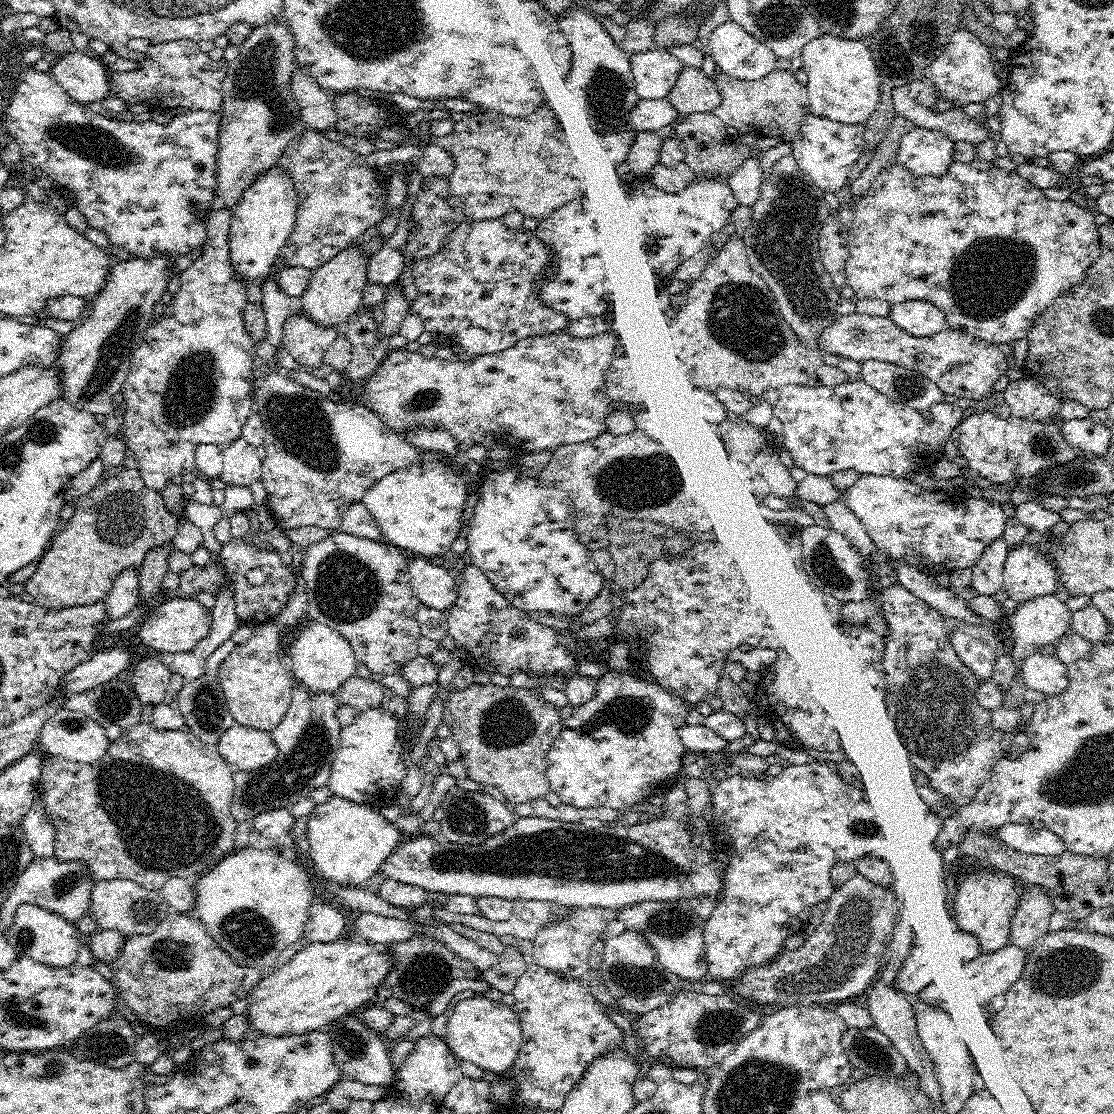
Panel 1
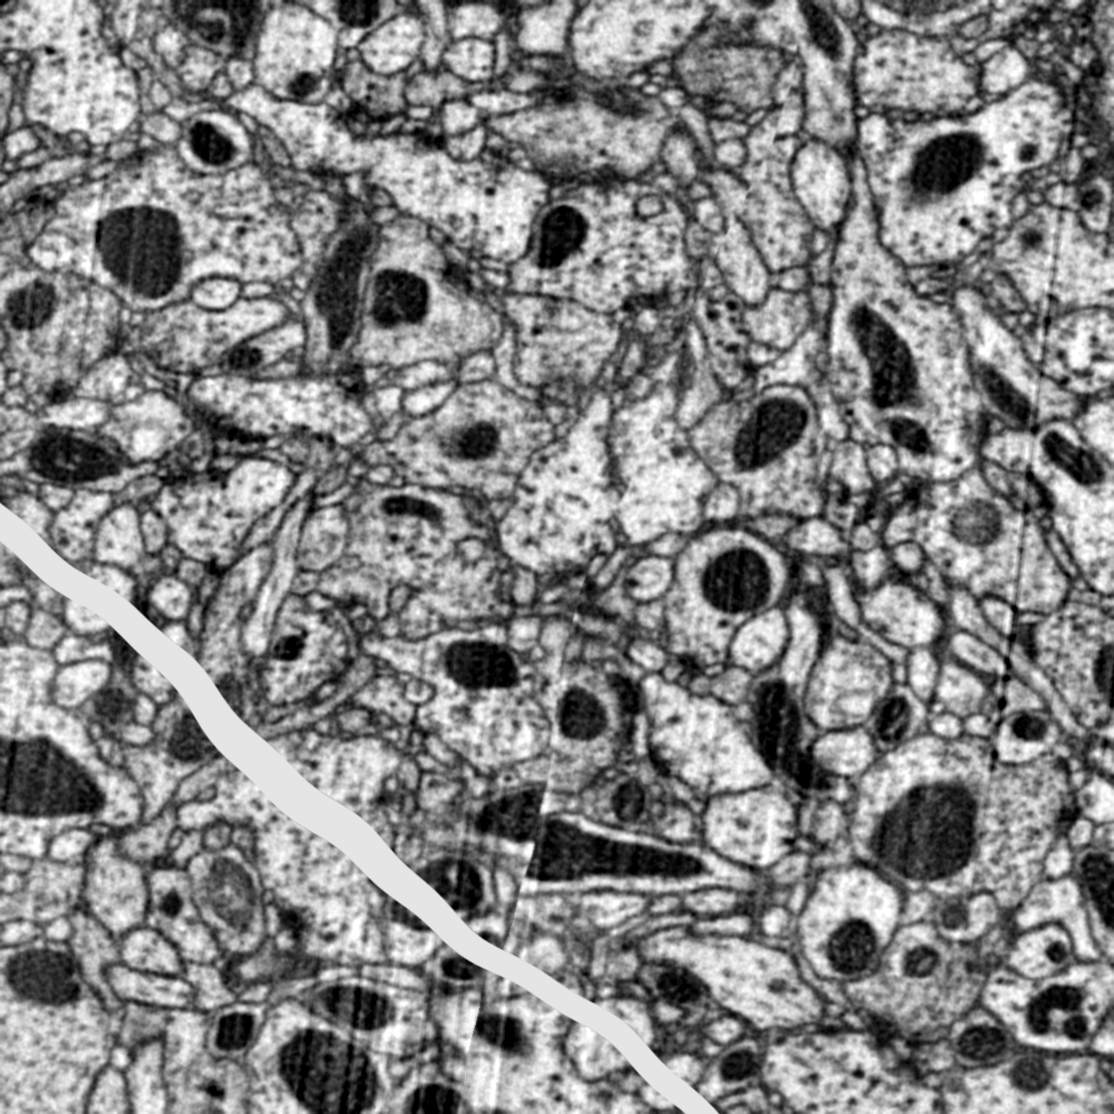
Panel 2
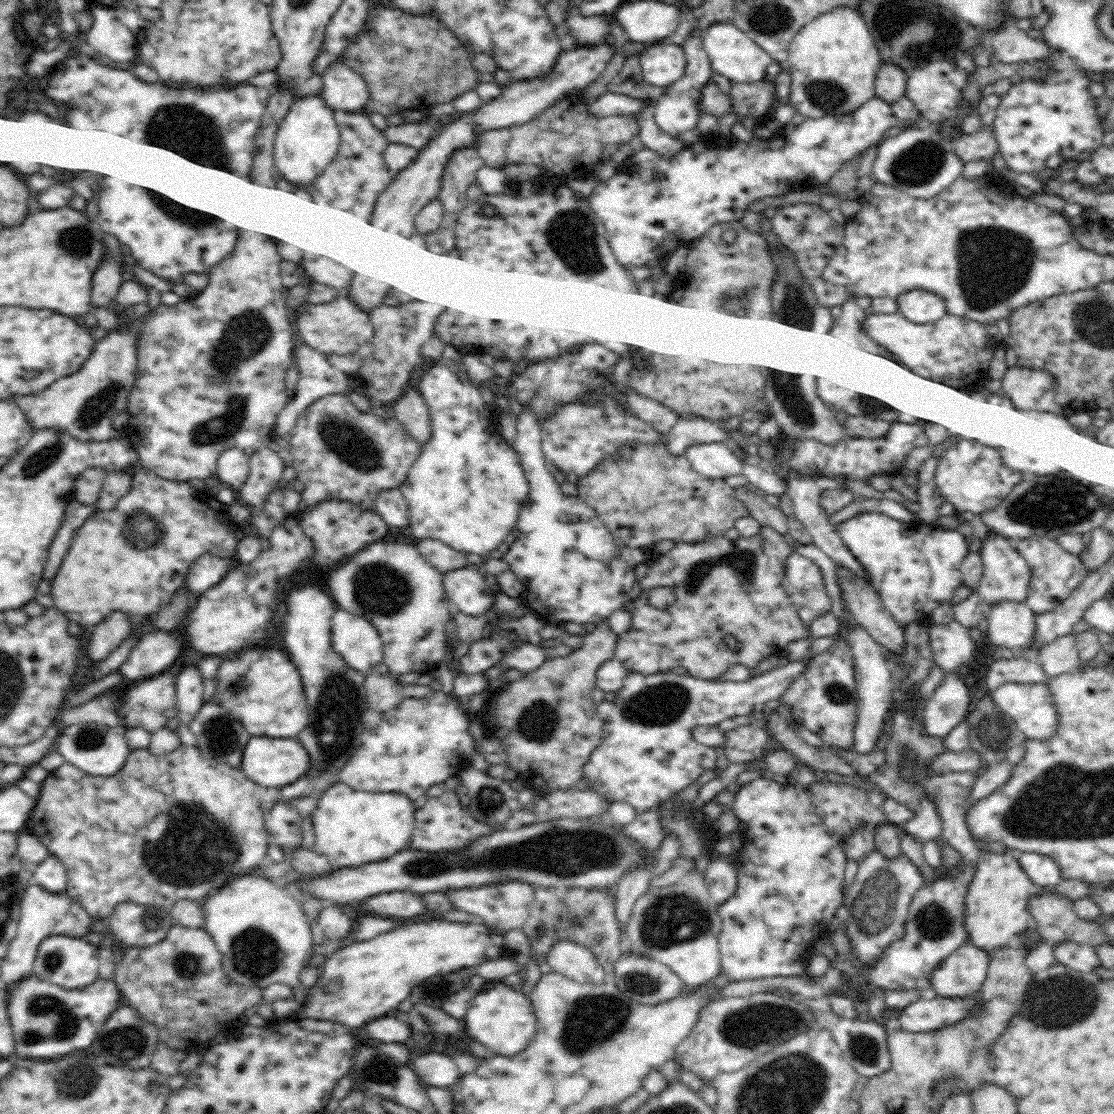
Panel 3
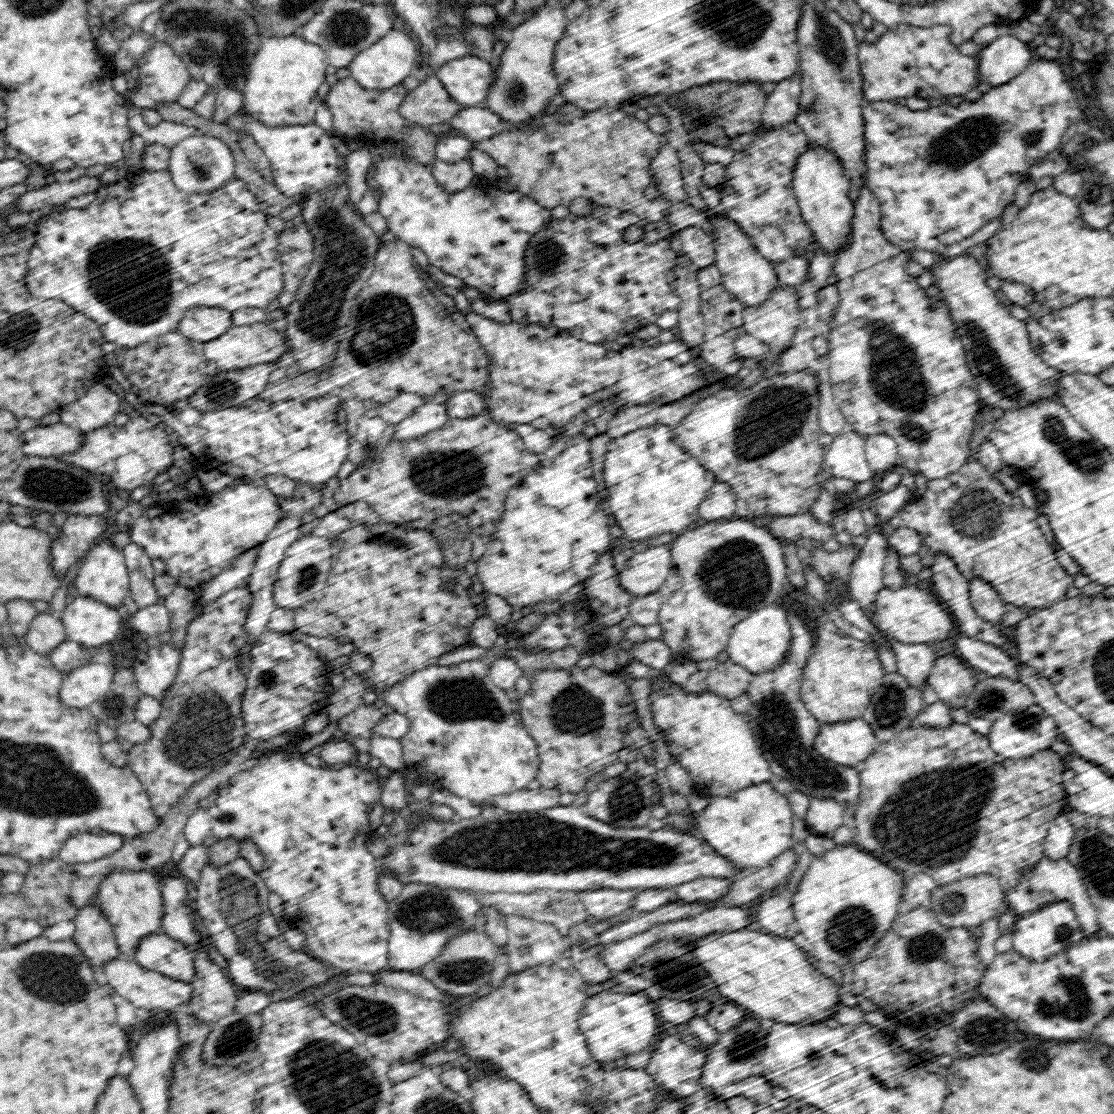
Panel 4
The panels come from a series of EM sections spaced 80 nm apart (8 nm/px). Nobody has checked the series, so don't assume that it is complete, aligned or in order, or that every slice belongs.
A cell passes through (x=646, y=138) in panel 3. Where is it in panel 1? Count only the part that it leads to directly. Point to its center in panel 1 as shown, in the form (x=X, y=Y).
(x=672, y=180)

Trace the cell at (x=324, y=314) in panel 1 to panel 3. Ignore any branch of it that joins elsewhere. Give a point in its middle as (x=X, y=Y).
(x=394, y=222)

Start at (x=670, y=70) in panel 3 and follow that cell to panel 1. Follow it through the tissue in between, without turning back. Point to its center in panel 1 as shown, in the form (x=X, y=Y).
(x=656, y=71)

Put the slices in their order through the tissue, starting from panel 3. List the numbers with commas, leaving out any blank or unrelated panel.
3, 2, 4, 1

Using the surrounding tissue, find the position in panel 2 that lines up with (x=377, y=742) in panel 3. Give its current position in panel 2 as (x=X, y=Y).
(x=735, y=737)

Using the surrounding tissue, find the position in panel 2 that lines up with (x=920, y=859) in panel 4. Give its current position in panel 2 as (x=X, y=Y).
(x=921, y=869)

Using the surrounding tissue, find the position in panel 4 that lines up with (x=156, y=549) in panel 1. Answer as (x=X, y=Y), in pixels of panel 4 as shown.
(x=942, y=542)

